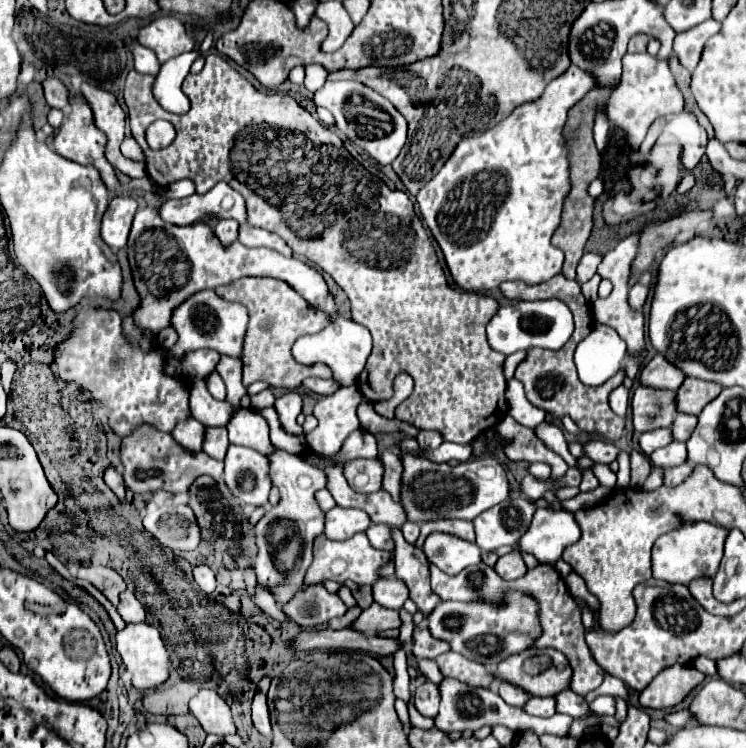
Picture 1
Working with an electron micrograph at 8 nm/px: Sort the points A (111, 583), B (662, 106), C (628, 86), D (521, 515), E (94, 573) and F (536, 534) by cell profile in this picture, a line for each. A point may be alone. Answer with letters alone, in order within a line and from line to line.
A E
B C
D
F

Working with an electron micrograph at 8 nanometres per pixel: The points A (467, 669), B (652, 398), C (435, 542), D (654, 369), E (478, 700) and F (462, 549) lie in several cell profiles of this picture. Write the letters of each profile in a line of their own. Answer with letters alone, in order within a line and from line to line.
A
B
C F
D
E

